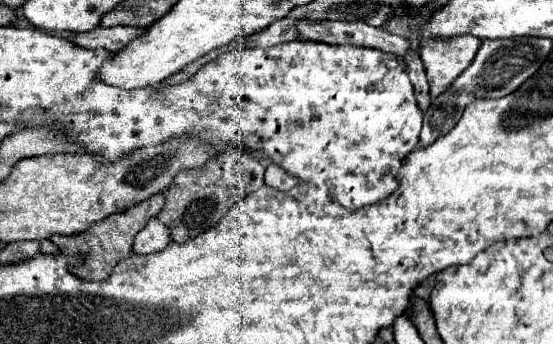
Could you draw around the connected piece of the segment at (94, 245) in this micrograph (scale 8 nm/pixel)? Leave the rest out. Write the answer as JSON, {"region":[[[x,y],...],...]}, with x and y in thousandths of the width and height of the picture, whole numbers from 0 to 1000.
{"region":[[[291,558],[291,564],[277,564],[273,576],[259,581],[255,593],[248,593],[248,599],[241,599],[241,605],[219,616],[219,622],[201,622],[201,628],[193,628],[190,640],[168,651],[168,663],[161,663],[161,669],[150,674],[150,680],[136,680],[136,686],[96,686],[92,703],[99,703],[118,744],[128,738],[132,727],[136,727],[136,733],[154,733],[157,744],[168,738],[168,814],[186,814],[186,808],[193,808],[193,802],[201,797],[201,785],[208,779],[208,767],[212,767],[215,756],[230,750],[230,744],[241,733],[237,715],[241,715],[244,680],[266,651],[269,634],[277,634],[277,628],[284,628],[284,622],[291,616],[295,593],[298,593],[295,558]]]}

